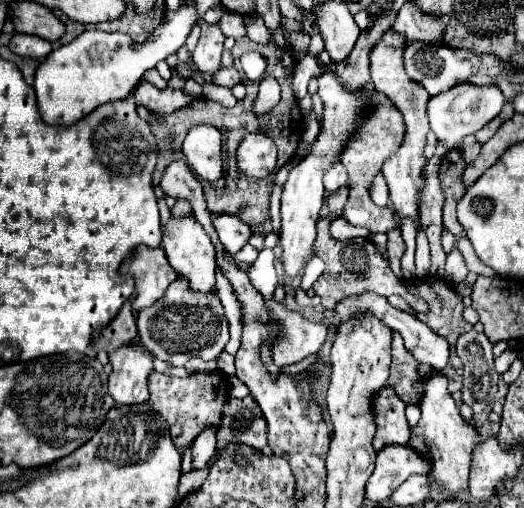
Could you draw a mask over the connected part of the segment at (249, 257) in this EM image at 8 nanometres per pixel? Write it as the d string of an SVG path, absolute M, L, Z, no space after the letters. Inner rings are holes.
M247 243L236 255L234 255L234 259L236 263L252 264L257 259L258 254L259 251Z

